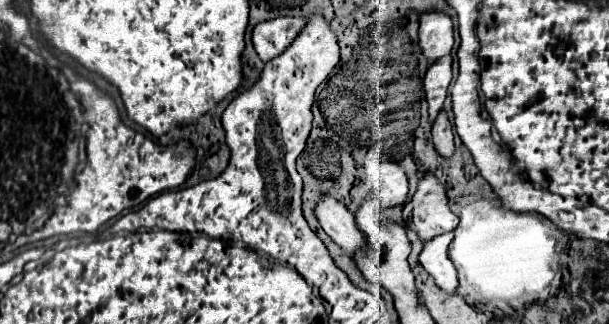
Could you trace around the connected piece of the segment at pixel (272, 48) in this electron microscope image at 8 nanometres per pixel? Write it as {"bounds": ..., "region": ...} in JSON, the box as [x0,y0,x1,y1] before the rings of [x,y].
{"bounds":[252,16,306,62],"region":[[[284,16],[256,24],[252,28],[252,44],[262,62],[268,62],[276,58],[280,52],[284,52],[298,36],[304,24],[306,24],[304,18],[284,18]]]}

